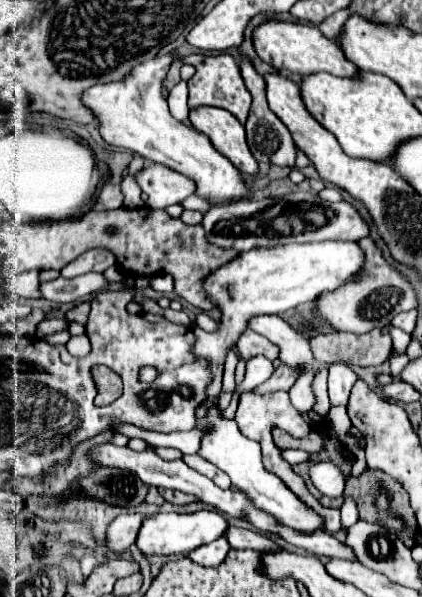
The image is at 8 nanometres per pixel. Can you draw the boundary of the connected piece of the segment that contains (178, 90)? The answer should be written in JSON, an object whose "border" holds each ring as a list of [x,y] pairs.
{"border":[[[179,81],[171,93],[169,93],[169,109],[171,109],[171,115],[179,121],[185,121],[189,117],[189,109],[187,109],[187,83],[185,81]]]}

